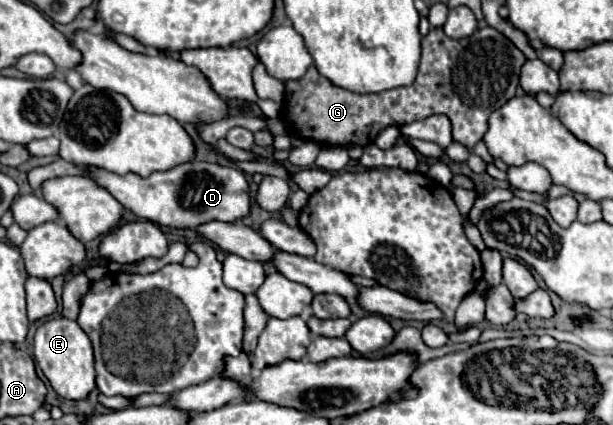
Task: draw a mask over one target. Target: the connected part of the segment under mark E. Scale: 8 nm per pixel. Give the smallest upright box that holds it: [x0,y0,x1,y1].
[35,317,95,399]

